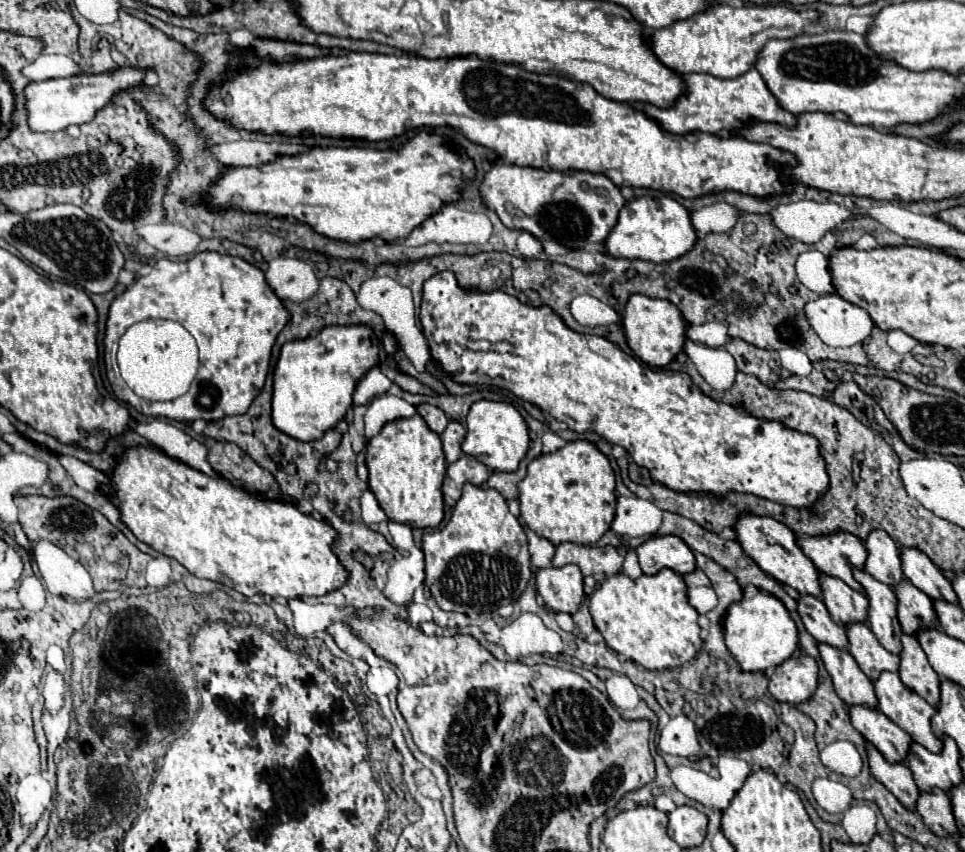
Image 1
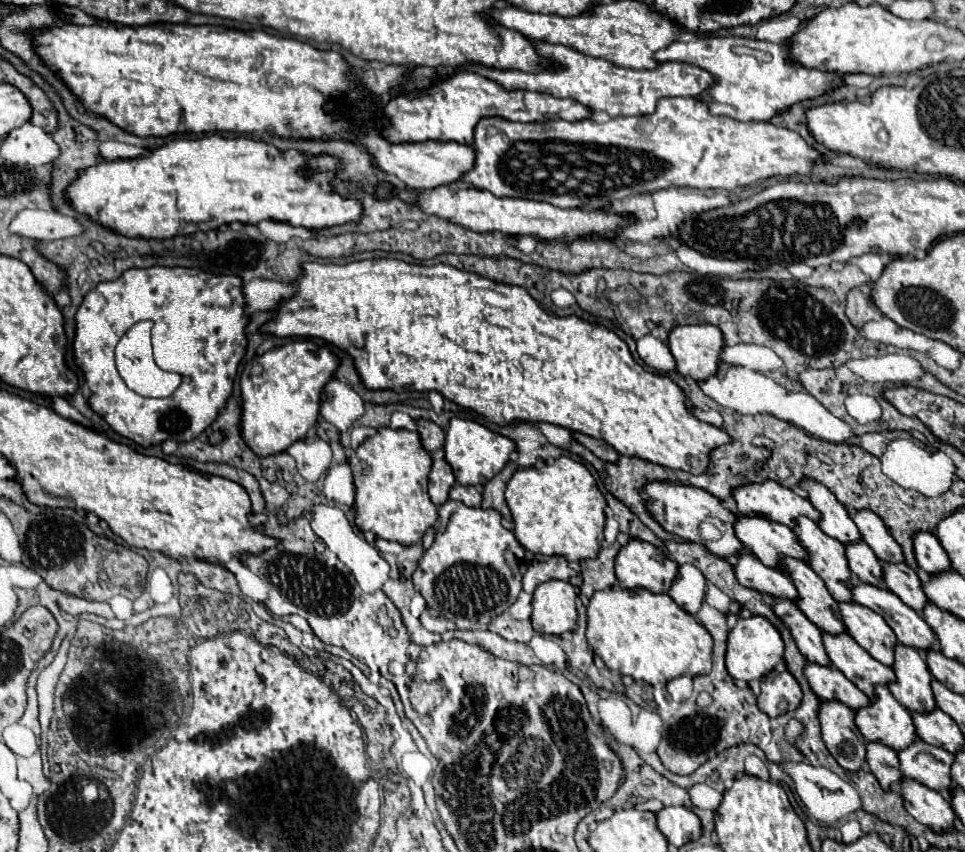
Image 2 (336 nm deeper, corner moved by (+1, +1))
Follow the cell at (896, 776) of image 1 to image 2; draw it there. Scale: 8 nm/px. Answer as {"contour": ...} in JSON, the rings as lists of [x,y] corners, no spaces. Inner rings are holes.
{"contour":[[[821,701],[821,733],[829,753],[849,771],[859,771],[867,763],[867,741],[855,729],[855,711],[837,701]]]}

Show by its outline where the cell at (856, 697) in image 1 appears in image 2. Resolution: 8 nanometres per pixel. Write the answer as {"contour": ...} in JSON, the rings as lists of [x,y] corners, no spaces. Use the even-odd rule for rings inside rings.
{"contour":[[[777,599],[775,613],[791,629],[793,639],[797,641],[797,647],[807,657],[807,661],[815,661],[817,665],[831,665],[831,661],[825,653],[825,647],[823,647],[821,629],[815,623],[807,621],[807,617],[803,617],[803,613],[799,613],[799,607],[793,601]]]}

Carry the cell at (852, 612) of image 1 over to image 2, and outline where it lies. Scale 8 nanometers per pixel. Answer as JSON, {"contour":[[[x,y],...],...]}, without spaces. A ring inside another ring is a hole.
{"contour":[[[737,515],[735,535],[767,567],[781,569],[783,557],[807,561],[807,549],[799,545],[795,533],[787,525],[769,521],[765,517]]]}

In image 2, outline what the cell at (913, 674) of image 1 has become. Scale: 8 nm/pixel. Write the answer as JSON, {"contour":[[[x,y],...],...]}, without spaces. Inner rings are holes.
{"contour":[[[839,603],[839,609],[849,635],[873,659],[891,667],[895,663],[897,637],[895,633],[891,633],[887,621],[883,621],[879,613],[871,613],[871,609],[863,609],[863,605],[855,605],[855,603]]]}

